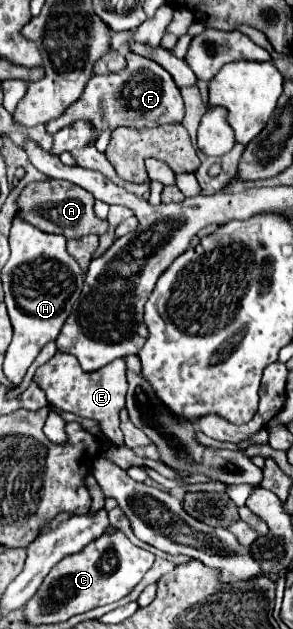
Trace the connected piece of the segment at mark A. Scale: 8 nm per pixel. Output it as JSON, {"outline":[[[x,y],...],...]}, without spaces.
{"outline":[[[46,179],[38,183],[28,183],[18,197],[18,211],[28,223],[46,231],[60,233],[66,239],[78,239],[84,235],[102,235],[108,229],[108,219],[98,219],[94,213],[94,195],[70,181]]]}

